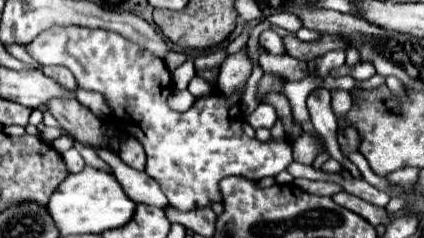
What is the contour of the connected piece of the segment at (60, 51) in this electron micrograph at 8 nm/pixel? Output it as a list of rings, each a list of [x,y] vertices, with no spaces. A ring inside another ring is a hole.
[[[74,25],[50,27],[30,41],[26,51],[40,65],[68,67],[80,89],[104,95],[108,107],[122,107],[118,113],[112,111],[114,123],[120,131],[142,143],[148,155],[146,175],[160,183],[166,199],[178,211],[210,207],[216,201],[220,203],[222,193],[218,183],[224,177],[240,175],[250,181],[260,181],[264,177],[276,177],[292,163],[292,145],[286,139],[260,143],[248,139],[242,131],[240,105],[246,89],[244,85],[228,97],[214,89],[210,95],[198,97],[188,111],[174,113],[166,105],[173,87],[169,86],[171,74],[162,59],[128,39],[120,39],[120,35]],[[142,77],[148,77],[146,87],[138,85],[142,83]]]

